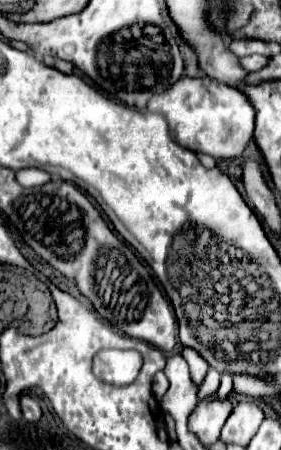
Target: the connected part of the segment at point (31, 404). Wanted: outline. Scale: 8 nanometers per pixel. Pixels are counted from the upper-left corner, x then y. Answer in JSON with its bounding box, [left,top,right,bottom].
[21,396,41,422]

